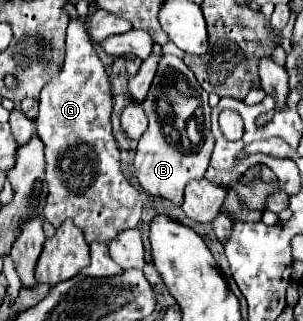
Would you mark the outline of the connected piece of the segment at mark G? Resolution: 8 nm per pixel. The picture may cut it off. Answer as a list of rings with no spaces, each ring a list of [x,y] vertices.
[[[74,16],[66,28],[66,60],[58,76],[54,76],[44,90],[40,92],[40,112],[36,116],[36,134],[44,142],[44,158],[46,158],[46,184],[48,198],[44,206],[44,218],[52,226],[60,226],[66,218],[74,220],[78,228],[82,228],[88,242],[108,242],[118,232],[136,228],[142,214],[142,198],[140,192],[126,180],[120,166],[120,150],[112,136],[112,94],[110,82],[104,72],[104,66],[90,44],[90,38],[84,30],[84,18]]]

